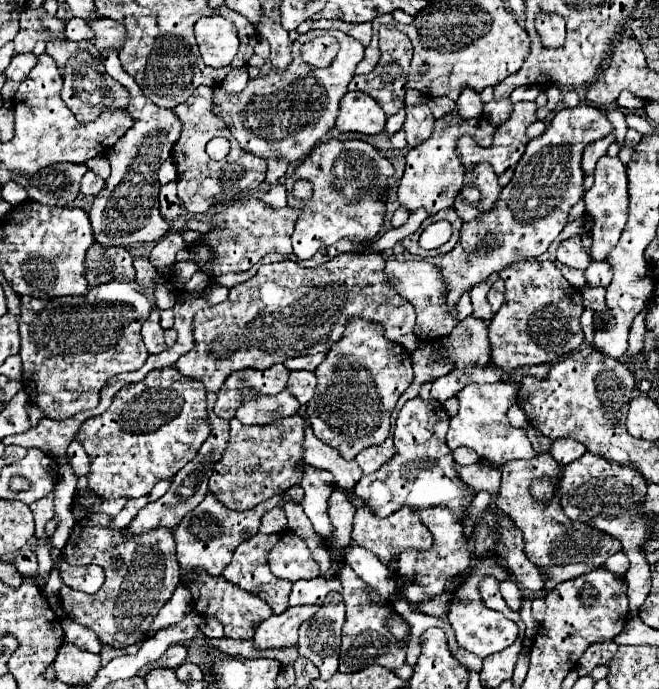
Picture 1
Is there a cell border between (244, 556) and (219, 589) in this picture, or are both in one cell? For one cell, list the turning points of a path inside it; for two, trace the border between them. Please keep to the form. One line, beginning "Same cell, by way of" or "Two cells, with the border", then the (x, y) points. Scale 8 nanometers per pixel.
Two cells, with the border (222, 576), (227, 582), (231, 582), (231, 584), (239, 586), (239, 588), (246, 590), (248, 593), (255, 594), (255, 596), (267, 602), (272, 611)

